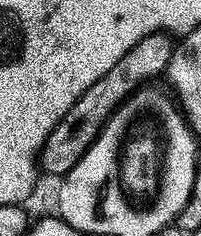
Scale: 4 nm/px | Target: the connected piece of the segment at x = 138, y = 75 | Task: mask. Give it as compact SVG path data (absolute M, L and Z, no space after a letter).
M165 32L150 35L135 46L105 78L95 83L74 104L73 110L54 128L53 134L46 140L46 145L39 155L40 169L42 171L44 169L56 178L62 178L71 173L73 167L77 166L81 158L92 148L93 142L103 132L108 118L115 113L116 109L122 107L124 101L135 95L140 88L146 87L155 81L153 79L159 76L161 78L166 73L176 47L176 39Z

